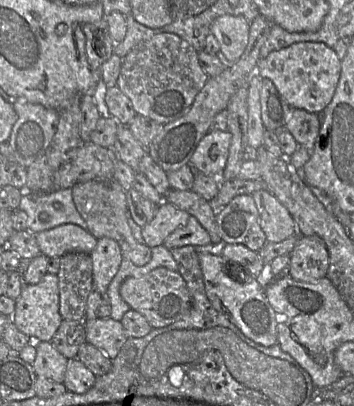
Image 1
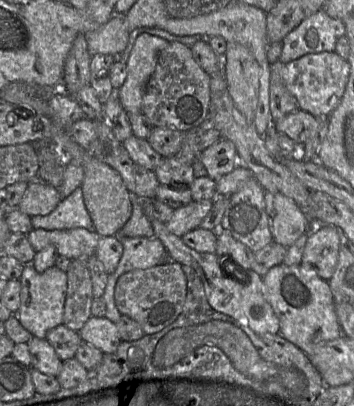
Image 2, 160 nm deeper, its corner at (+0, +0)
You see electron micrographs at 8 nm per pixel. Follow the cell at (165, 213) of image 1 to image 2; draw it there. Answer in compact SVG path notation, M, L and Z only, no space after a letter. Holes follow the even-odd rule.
M213 200L191 201L189 204L174 209L171 218L165 223L172 234L182 237L188 231L199 227L209 213Z

